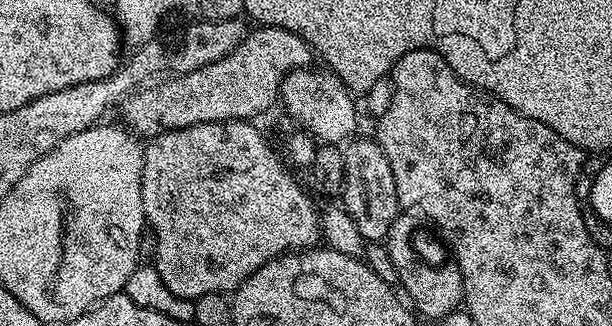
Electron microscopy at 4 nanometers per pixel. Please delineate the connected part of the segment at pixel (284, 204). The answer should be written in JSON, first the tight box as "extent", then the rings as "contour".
{"extent":[141,119,322,299],"contour":[[[228,119],[226,123],[196,123],[190,127],[180,127],[174,131],[164,131],[162,135],[154,135],[144,144],[143,173],[141,174],[141,192],[143,193],[143,209],[148,230],[157,239],[155,266],[159,277],[163,277],[163,285],[184,299],[198,299],[203,293],[236,292],[241,282],[251,273],[255,273],[267,261],[291,251],[308,249],[322,238],[321,215],[319,207],[301,188],[301,183],[281,164],[277,151],[265,140],[265,135],[256,127],[256,122],[243,119]]]}

